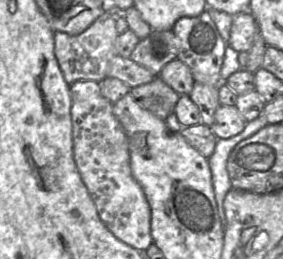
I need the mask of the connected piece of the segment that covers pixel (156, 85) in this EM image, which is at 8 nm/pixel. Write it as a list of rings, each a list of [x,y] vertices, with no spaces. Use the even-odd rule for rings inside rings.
[[[158,76],[147,84],[130,89],[130,94],[138,105],[164,121],[174,112],[180,97]]]

